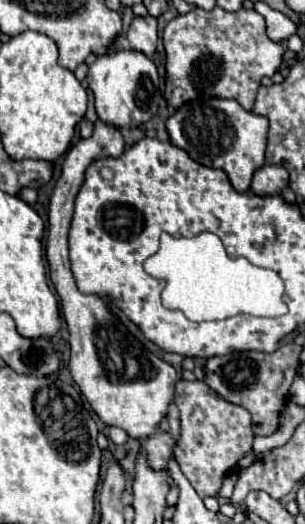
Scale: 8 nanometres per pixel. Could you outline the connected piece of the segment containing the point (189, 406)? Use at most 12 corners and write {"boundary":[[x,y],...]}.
{"boundary":[[178,380],[174,458],[202,498],[252,448],[250,414]]}

